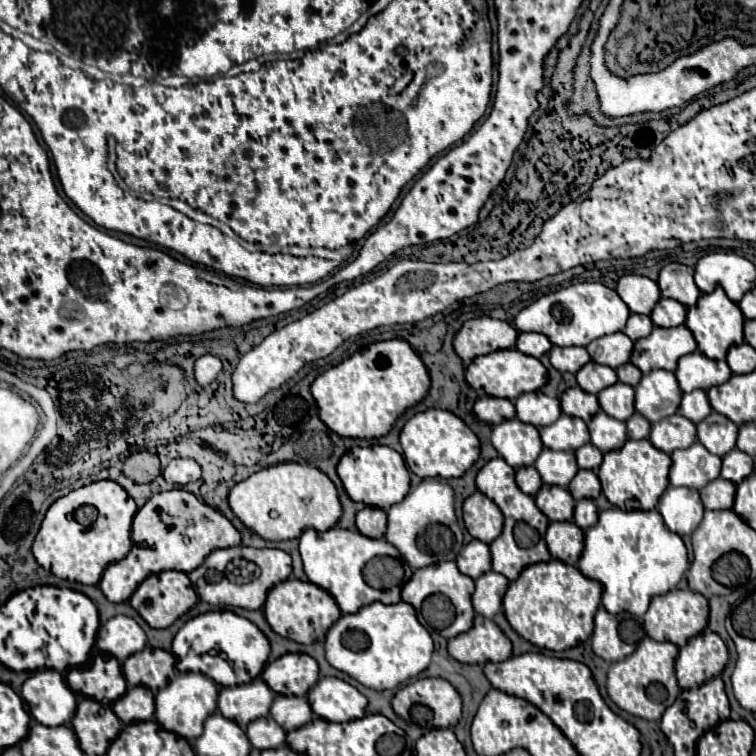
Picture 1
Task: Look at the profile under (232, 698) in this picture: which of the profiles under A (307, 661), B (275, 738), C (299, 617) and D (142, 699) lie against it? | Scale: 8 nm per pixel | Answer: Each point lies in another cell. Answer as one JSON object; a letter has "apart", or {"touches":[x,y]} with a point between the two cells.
{"A":{"touches":[269,686]},"B":{"touches":[255,720]},"C":"apart","D":"apart"}

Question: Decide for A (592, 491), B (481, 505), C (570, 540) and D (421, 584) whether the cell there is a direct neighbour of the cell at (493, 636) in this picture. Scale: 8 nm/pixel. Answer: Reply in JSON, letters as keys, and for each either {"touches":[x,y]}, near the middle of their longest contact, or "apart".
{"A":"apart","B":"apart","C":"apart","D":{"touches":[464,631]}}

